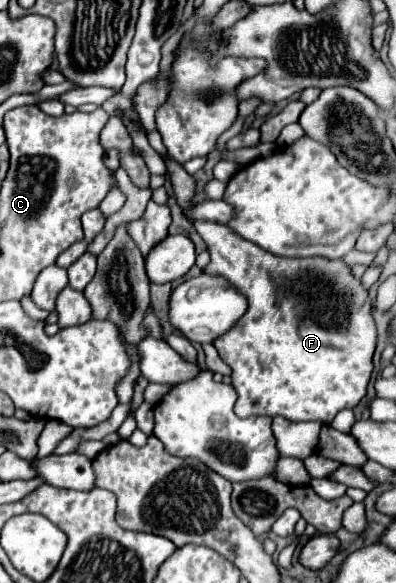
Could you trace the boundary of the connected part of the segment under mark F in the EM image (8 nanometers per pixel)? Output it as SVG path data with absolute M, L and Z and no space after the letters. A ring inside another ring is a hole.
M194 222L194 226L210 252L210 262L204 272L226 278L248 300L246 314L212 342L220 358L232 368L232 386L238 392L236 414L240 418L284 416L288 420L320 420L330 424L340 410L354 408L366 396L370 382L376 326L368 290L352 276L350 268L342 260L300 258L300 272L294 274L288 266L290 262L286 262L288 258L274 256L238 238L238 234L230 234L224 224ZM290 270L296 276L294 282ZM286 278L290 278L290 286L300 286L286 290ZM310 286L326 288L328 298L316 298L318 288L308 292ZM292 294L314 294L314 312L304 314L298 300L292 304L292 298L296 298ZM318 318L330 320L322 322Z

